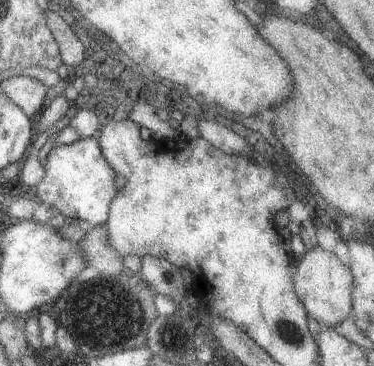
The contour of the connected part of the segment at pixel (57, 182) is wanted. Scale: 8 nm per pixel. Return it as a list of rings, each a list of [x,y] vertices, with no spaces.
[[[86,137],[72,144],[63,144],[51,149],[47,155],[44,180],[37,188],[37,196],[46,204],[59,208],[67,217],[86,220],[92,225],[103,225],[109,221],[111,204],[117,196],[116,174],[117,170],[109,163],[102,150],[99,138]]]

